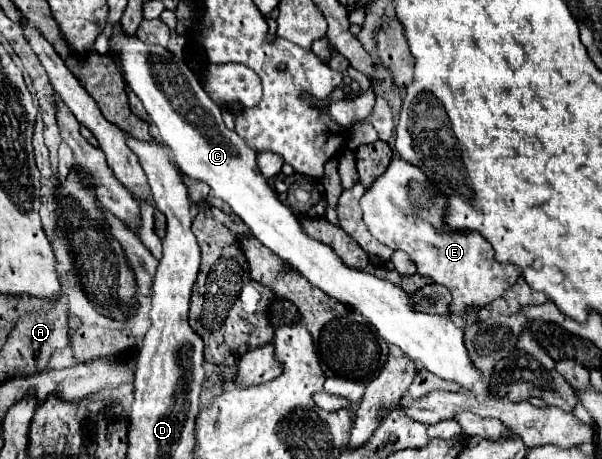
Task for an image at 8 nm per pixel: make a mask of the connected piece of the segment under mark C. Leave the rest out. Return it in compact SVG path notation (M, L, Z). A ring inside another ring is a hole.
M116 26L110 38L112 56L118 60L124 80L142 100L148 116L158 126L160 142L168 144L174 162L186 176L204 180L212 188L212 194L224 200L264 246L328 296L358 310L388 344L398 346L408 358L418 360L428 372L474 390L478 398L490 398L484 376L472 366L470 356L466 356L464 332L452 322L452 318L416 310L400 286L346 266L328 244L310 238L302 230L298 216L280 202L276 190L260 174L256 152L250 150L236 132L226 128L220 106L204 92L196 74L186 66L182 54L174 54L164 46L138 42L136 36L122 36L120 30L122 28Z

